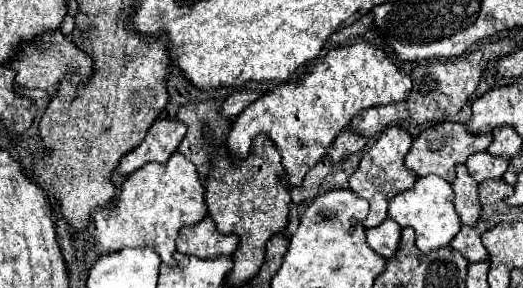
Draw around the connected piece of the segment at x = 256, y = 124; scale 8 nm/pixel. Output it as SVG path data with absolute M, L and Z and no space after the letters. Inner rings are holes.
M366 41L336 47L300 81L286 81L248 105L236 117L226 145L234 157L244 159L252 139L266 133L282 155L282 165L286 169L284 179L290 185L302 185L304 175L326 155L326 149L358 111L404 101L410 89L412 79L400 73L382 47L374 47Z

